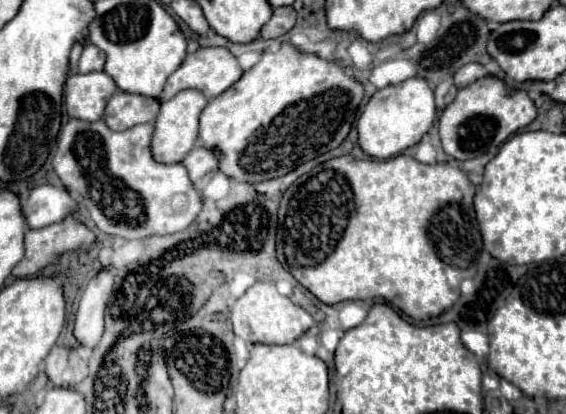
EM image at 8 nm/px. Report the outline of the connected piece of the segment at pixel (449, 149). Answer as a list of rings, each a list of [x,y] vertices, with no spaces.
[[[490,74],[470,86],[458,90],[458,96],[440,116],[440,140],[448,156],[456,160],[470,160],[492,148],[500,148],[508,136],[528,126],[536,118],[538,110],[526,90],[512,88],[504,78]]]

